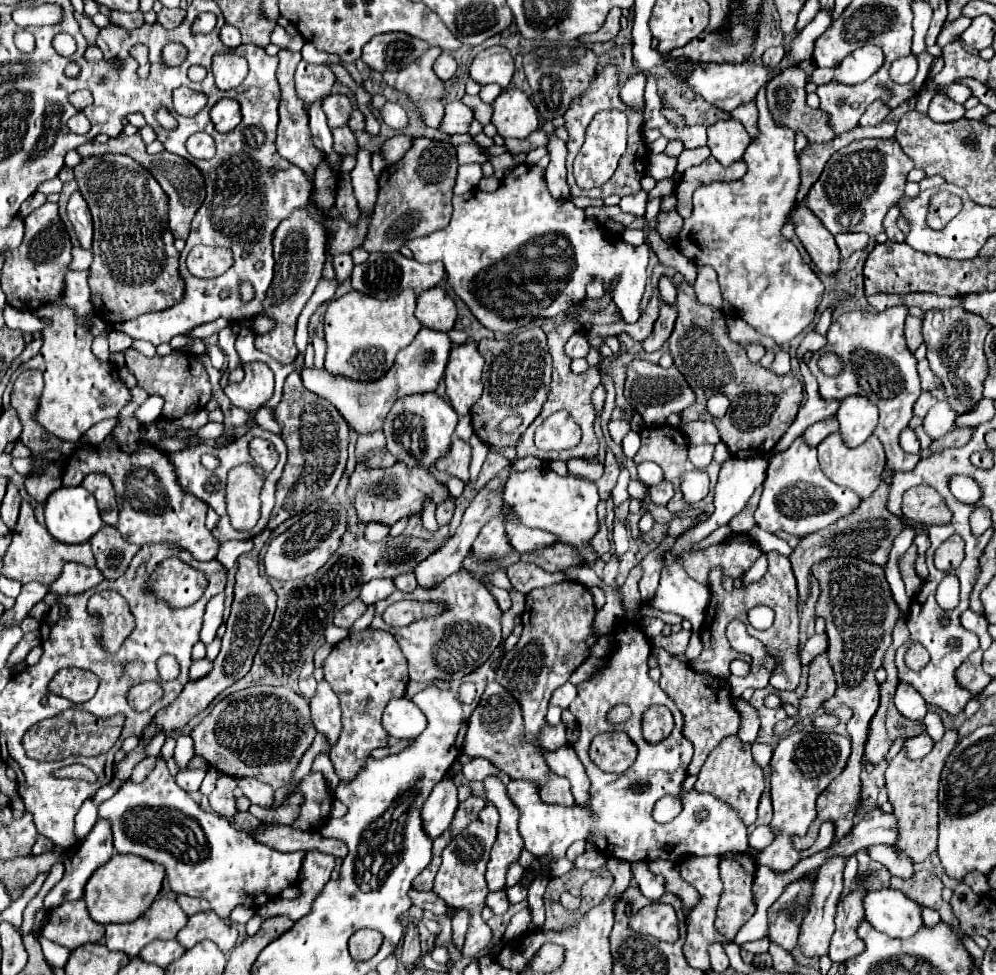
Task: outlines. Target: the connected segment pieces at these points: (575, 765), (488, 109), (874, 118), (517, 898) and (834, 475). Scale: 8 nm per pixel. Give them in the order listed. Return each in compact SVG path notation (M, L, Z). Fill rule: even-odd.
M564 746L556 752L542 752L546 764L550 766L550 770L562 778L568 778L572 784L572 794L574 800L580 804L586 804L588 800L588 788L590 788L590 780L586 776L586 768L582 766L580 758L574 754L574 750L570 746Z
M466 94L466 96L462 98L462 102L464 102L468 108L472 108L474 118L476 118L482 126L490 124L490 120L492 120L492 106L486 104L486 102L482 102L480 96L468 96L468 94Z
M878 100L878 102L874 102L874 104L862 114L860 124L862 124L862 126L876 126L876 124L880 124L880 122L884 120L884 116L886 116L888 112L890 112L890 108Z
M516 884L516 886L508 888L506 892L508 892L508 900L510 900L512 904L522 902L522 900L526 900L526 896L528 896L528 888L526 888L524 884Z
M830 434L826 440L822 440L818 444L818 460L820 460L822 472L834 484L854 490L860 498L868 498L882 482L880 474L882 474L882 468L884 468L884 448L882 448L882 444L876 436L870 436L864 444L860 444L858 448L852 450L842 442L840 434Z

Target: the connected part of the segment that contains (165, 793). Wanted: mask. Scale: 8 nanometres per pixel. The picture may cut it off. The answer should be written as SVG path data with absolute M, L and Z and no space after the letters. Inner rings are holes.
M158 756L154 770L146 776L144 782L132 782L126 780L120 790L104 800L98 806L100 818L112 820L112 832L114 832L114 848L120 854L136 854L140 858L146 858L150 862L156 862L164 866L168 884L176 894L188 894L196 898L206 898L212 906L212 910L220 918L228 918L230 912L236 906L248 906L248 908L260 908L270 898L280 896L280 892L288 886L294 886L300 876L300 868L304 862L306 852L278 852L266 844L256 842L248 832L236 830L228 818L216 814L216 812L204 812L170 776L166 762Z

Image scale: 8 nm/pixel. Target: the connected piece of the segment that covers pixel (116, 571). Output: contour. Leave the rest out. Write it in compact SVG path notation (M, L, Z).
M102 526L102 530L98 530L98 534L94 534L92 538L96 566L108 580L116 580L118 576L122 576L138 550L140 546L126 542L114 526Z

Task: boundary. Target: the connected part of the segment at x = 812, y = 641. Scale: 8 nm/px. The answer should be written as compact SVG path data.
M814 634L812 638L808 638L808 642L804 644L804 648L800 650L800 660L802 660L802 664L808 664L814 656L818 656L820 652L824 652L826 646L828 646L826 634Z

